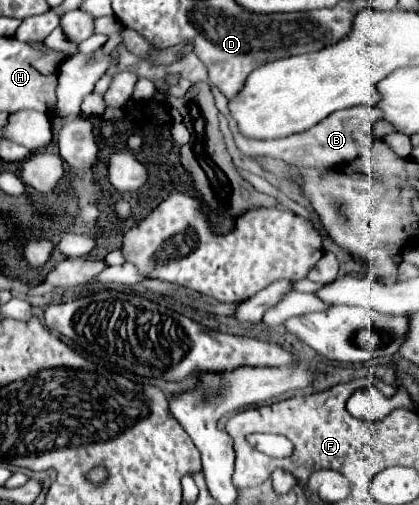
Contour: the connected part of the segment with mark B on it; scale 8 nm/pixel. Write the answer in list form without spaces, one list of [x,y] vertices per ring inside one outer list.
[[[213,87],[213,95],[215,95],[215,103],[217,109],[225,115],[225,119],[229,121],[229,129],[235,135],[235,145],[243,151],[243,155],[247,157],[257,157],[257,155],[265,155],[265,157],[275,157],[275,159],[283,159],[295,165],[303,165],[303,167],[327,167],[327,165],[337,165],[337,163],[347,163],[353,161],[359,155],[359,141],[357,137],[363,133],[361,125],[367,125],[369,129],[381,119],[381,109],[377,107],[351,107],[351,109],[343,109],[343,111],[335,111],[331,113],[325,121],[313,125],[311,129],[297,133],[297,135],[289,135],[283,139],[271,139],[271,141],[255,141],[255,139],[245,139],[229,109],[227,109],[227,99]]]

